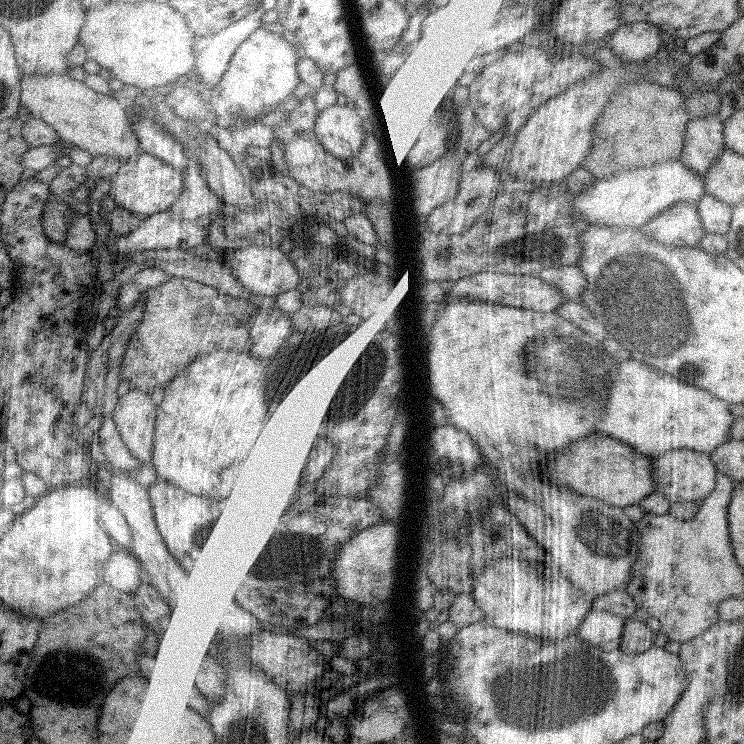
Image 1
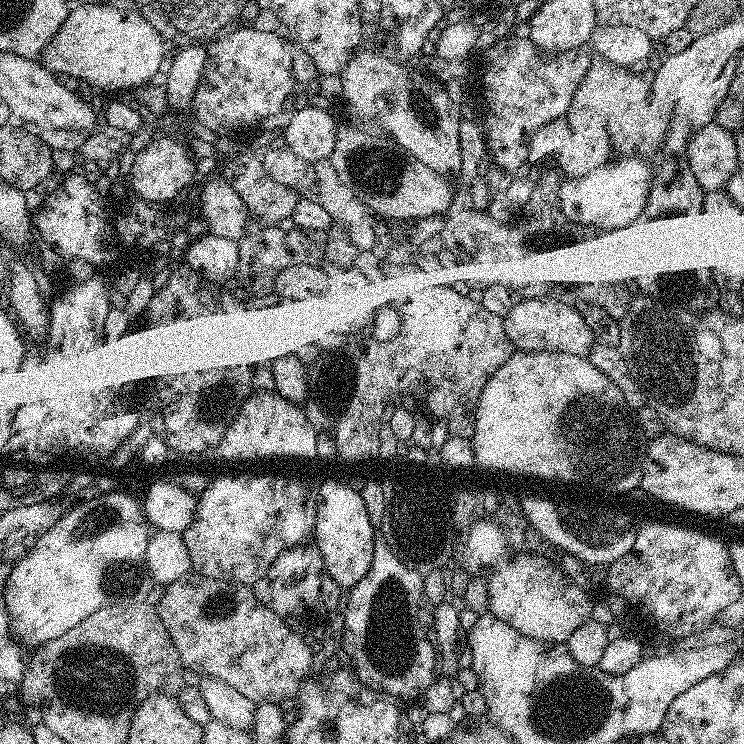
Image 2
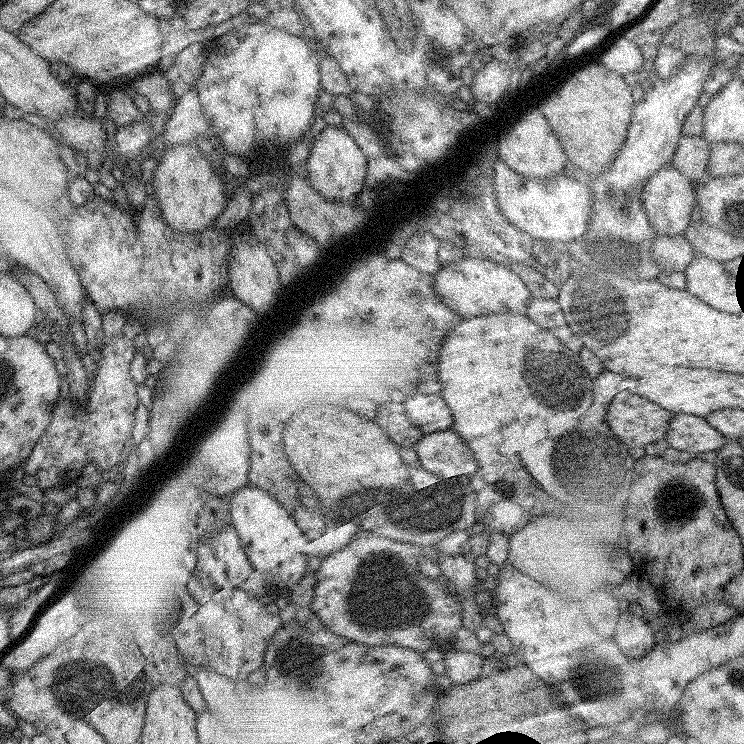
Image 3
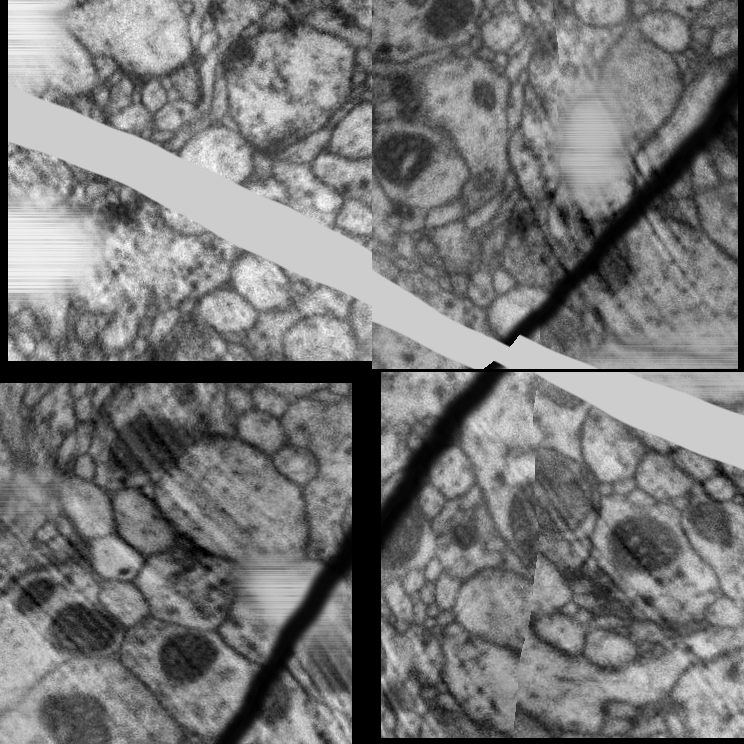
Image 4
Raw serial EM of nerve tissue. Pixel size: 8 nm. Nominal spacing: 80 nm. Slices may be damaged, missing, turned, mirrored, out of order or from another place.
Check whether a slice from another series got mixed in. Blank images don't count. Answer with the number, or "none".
none

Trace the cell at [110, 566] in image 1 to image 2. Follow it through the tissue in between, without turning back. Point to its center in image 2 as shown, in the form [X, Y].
[168, 554]

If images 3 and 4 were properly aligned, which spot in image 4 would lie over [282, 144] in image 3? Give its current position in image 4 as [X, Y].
[307, 125]

